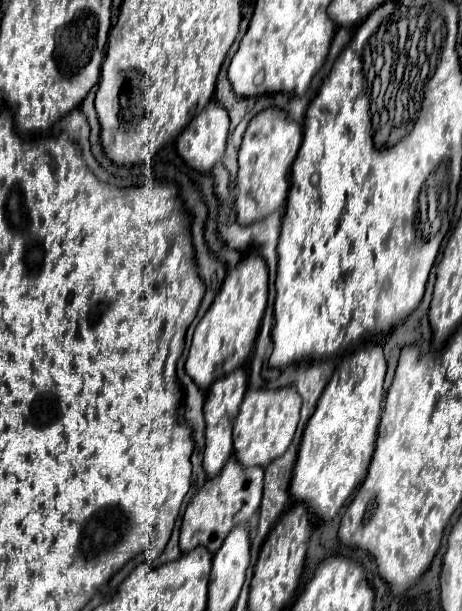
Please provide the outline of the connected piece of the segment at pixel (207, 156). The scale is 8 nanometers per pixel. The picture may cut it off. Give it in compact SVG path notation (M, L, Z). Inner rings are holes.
M209 102L209 106L199 116L195 116L179 136L177 152L187 162L187 166L207 174L215 164L221 162L227 140L229 116L221 104Z

